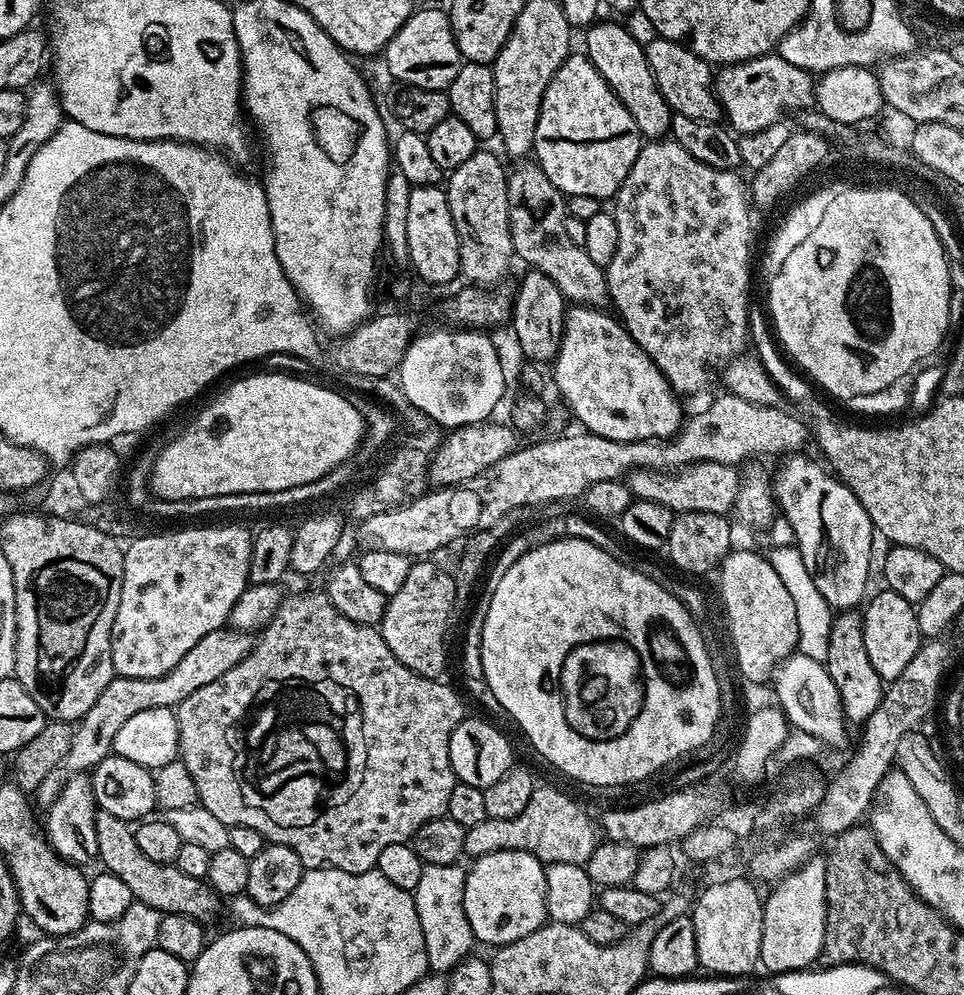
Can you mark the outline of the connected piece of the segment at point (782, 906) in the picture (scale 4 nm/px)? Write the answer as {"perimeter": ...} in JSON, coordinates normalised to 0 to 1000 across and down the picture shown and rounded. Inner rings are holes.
{"perimeter":[[[843,859],[831,872],[825,872],[800,893],[793,905],[790,919],[790,951],[788,969],[800,979],[817,978],[841,974],[851,964],[851,956],[857,943],[857,863],[854,859]]]}

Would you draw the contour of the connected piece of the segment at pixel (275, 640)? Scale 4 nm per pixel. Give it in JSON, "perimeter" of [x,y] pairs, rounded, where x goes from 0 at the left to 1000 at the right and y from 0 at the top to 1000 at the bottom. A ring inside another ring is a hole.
{"perimeter":[[[315,595],[312,599],[296,598],[284,621],[269,636],[262,646],[259,657],[243,669],[243,673],[234,673],[230,681],[222,681],[218,689],[210,689],[210,693],[201,693],[197,702],[193,702],[180,714],[187,739],[187,755],[185,763],[197,774],[197,782],[201,782],[203,802],[207,811],[218,814],[218,818],[226,821],[226,826],[237,829],[238,833],[258,832],[275,845],[293,850],[301,850],[309,862],[313,862],[316,873],[350,872],[363,878],[385,876],[392,866],[392,858],[400,854],[400,850],[421,848],[427,839],[442,826],[462,819],[467,806],[467,794],[471,794],[474,782],[467,770],[467,742],[474,730],[483,723],[481,708],[477,699],[461,687],[460,682],[447,683],[438,677],[429,677],[400,649],[396,637],[387,628],[363,625],[343,605],[339,598],[332,595]]]}

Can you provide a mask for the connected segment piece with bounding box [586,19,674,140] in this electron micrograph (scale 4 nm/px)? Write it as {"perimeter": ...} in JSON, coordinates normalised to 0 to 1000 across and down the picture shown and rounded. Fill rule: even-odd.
{"perimeter":[[[624,20],[615,23],[609,29],[609,32],[611,31],[610,49],[608,49],[610,60],[622,71],[624,78],[629,78],[629,82],[637,90],[645,107],[654,111],[654,119],[662,123],[665,138],[672,141],[692,138],[699,114],[691,98],[687,98],[678,82],[674,62],[670,62],[669,45],[662,43],[646,23],[638,24],[635,20]]]}

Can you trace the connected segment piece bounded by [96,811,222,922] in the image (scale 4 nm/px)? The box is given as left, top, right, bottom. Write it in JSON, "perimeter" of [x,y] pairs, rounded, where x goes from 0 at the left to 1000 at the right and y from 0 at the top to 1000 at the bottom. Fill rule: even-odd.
{"perimeter":[[[101,815],[100,818],[100,855],[107,875],[118,878],[131,886],[138,906],[160,911],[167,919],[190,919],[209,927],[217,927],[230,917],[230,905],[212,884],[197,882],[197,878],[189,878],[182,868],[165,868],[156,866],[147,854],[143,854],[143,846],[138,829],[131,824],[118,822],[118,818]]]}

